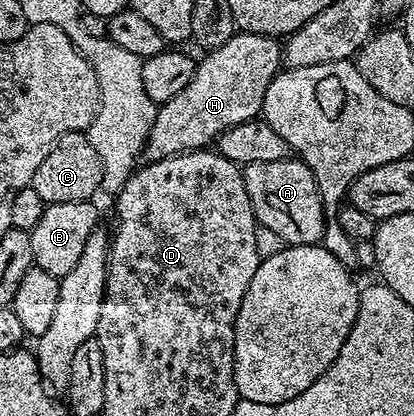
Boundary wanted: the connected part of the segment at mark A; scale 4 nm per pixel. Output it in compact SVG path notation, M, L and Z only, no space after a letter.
M297 157L247 163L244 174L248 201L252 201L258 226L272 229L279 241L292 247L321 244L327 217L322 208L316 177L306 163Z

